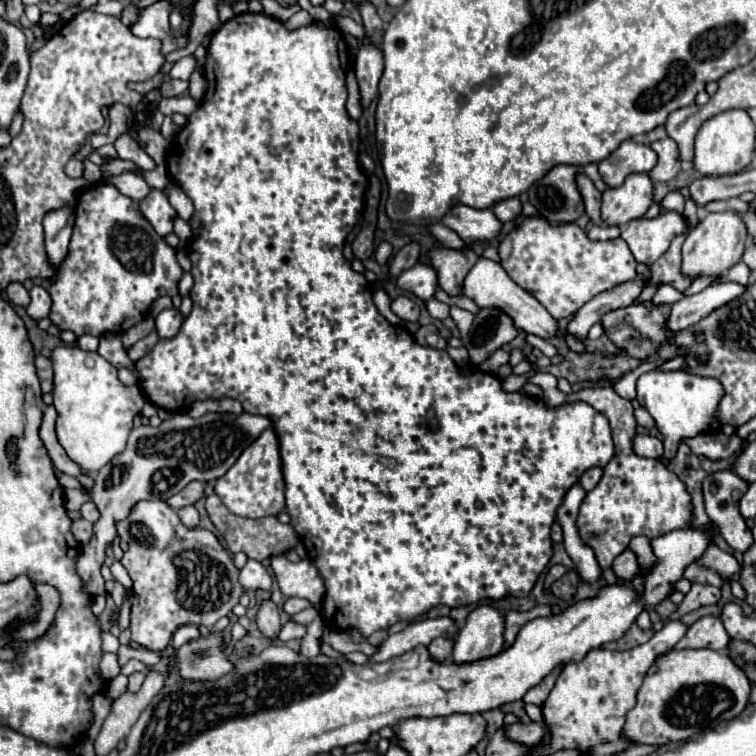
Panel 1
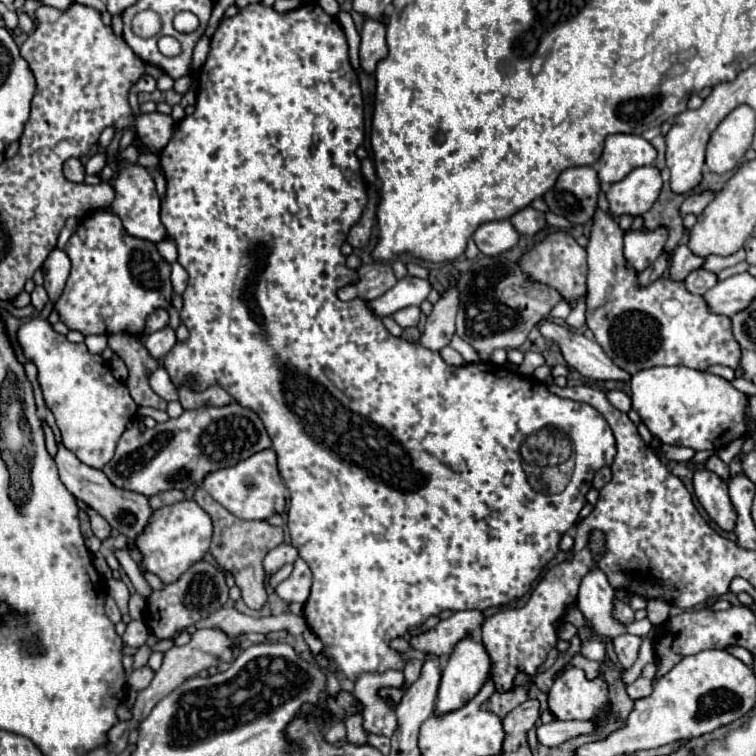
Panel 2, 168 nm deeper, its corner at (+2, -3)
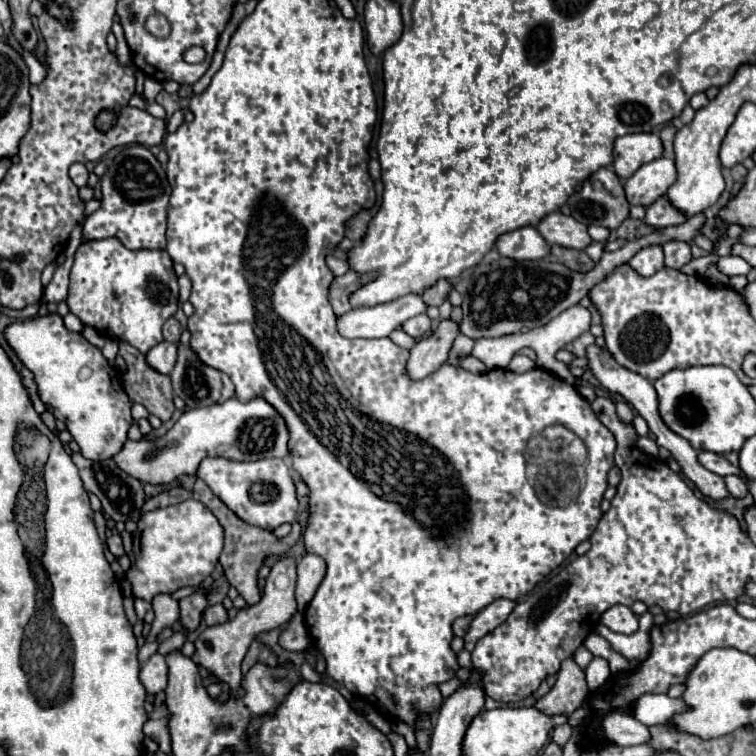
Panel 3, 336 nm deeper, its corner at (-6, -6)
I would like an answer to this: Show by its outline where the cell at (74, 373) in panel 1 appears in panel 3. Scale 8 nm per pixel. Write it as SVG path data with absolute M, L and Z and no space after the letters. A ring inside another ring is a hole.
M58 313L16 321L4 329L4 337L22 365L34 373L42 403L64 421L82 455L92 461L114 457L132 425L132 401L122 389L120 373L108 365L102 351L90 345L82 333L68 331Z

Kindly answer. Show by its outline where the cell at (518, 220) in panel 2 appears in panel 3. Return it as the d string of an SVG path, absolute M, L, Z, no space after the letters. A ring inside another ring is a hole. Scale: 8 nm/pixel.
M560 211L546 215L536 229L550 245L582 251L592 243L592 237L588 239L588 227L580 225L580 221L576 221L574 217L562 215Z

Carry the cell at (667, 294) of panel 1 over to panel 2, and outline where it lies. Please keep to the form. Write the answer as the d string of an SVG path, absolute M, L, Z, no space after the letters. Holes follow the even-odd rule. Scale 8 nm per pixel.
M694 270L684 280L686 289L696 295L703 295L708 288L712 288L718 282L717 276L706 270ZM706 282L706 286L704 286Z

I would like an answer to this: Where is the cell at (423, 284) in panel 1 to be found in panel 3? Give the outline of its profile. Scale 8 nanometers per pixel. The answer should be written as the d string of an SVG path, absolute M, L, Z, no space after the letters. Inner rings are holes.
M404 295L384 305L352 309L338 317L336 329L346 339L380 339L388 337L394 329L402 327L404 321L424 311L426 305L420 295Z

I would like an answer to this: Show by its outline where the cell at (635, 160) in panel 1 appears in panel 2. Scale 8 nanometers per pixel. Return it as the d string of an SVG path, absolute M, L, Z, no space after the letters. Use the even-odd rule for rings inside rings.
M612 134L606 138L604 152L596 162L600 182L614 184L628 176L634 168L652 166L656 150L650 142L636 134Z

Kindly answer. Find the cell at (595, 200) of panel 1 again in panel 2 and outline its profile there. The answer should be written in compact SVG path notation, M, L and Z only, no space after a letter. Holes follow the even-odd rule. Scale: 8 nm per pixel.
M600 208L594 212L592 222L594 224L590 230L590 242L586 246L588 270L590 270L588 272L588 294L586 294L586 304L588 304L586 324L594 332L596 342L610 356L610 360L630 374L636 374L652 366L678 366L678 364L694 368L694 370L706 370L712 364L722 364L722 366L730 366L736 370L738 360L740 360L740 346L736 344L732 336L730 318L710 314L702 296L690 294L682 282L660 278L652 282L648 288L638 288L636 272L630 266L626 266L626 260L622 254L624 232L618 228L618 222L606 212L602 212Z

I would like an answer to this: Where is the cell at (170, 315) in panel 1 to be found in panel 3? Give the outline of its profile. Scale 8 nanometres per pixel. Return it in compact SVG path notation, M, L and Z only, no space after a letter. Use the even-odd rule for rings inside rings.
M162 341L158 343L156 347L152 347L148 353L146 353L146 363L162 373L162 375L168 375L176 363L176 353L178 353L178 345L176 343L168 343L168 341Z

